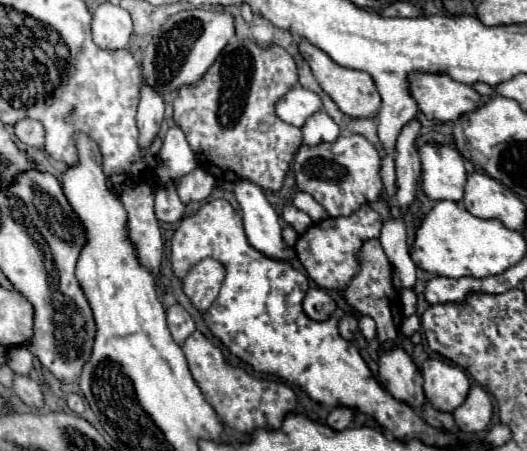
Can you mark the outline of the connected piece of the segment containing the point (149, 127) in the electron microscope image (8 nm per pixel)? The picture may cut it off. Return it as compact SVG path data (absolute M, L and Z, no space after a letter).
M150 85L140 87L140 105L138 105L138 129L140 129L140 145L148 147L154 135L160 129L164 119L164 97L158 95Z

